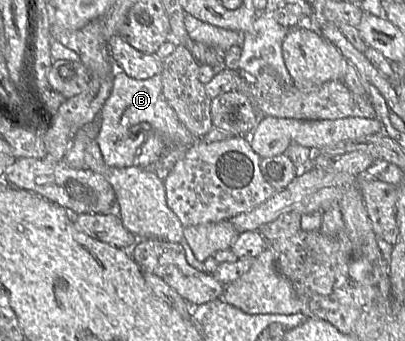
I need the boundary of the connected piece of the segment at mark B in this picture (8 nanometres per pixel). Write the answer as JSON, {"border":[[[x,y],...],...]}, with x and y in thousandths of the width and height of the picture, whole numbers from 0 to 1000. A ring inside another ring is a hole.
{"border":[[[289,202],[279,223],[274,273],[244,343],[247,384],[235,413],[259,478],[277,490],[341,487],[370,496],[417,431],[467,434],[496,411],[447,364],[430,323],[407,296],[400,279],[398,214],[360,235],[338,235]],[[351,361],[365,361],[380,393],[360,393],[358,416],[338,434],[338,393],[331,387],[338,387],[338,372]]]}

